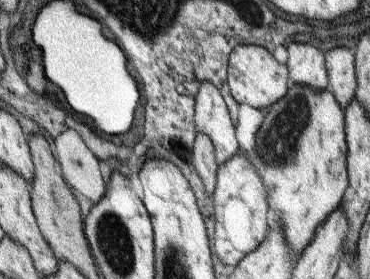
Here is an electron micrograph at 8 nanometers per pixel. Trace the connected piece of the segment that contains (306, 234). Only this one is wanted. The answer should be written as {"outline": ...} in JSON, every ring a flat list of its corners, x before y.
{"outline":[[294,84,280,101,266,107,262,125,256,133,255,151,251,161,268,192,268,209,271,220,279,222,290,250,301,255,302,249,311,241,316,227,340,205,343,192,347,190,347,166,343,110,336,97,327,89,303,87]]}

